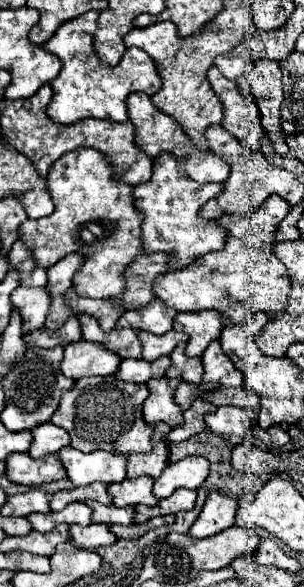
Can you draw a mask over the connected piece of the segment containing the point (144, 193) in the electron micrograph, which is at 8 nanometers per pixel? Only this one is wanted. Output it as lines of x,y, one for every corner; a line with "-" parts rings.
160,154
154,160
154,174
146,184
134,188
134,204
144,214
142,222
142,242
144,252
166,252
170,256
172,268
186,268
198,258
212,250
222,250
226,242
226,228
214,220
202,218
200,208
224,190
224,182
194,182
178,170
172,154

